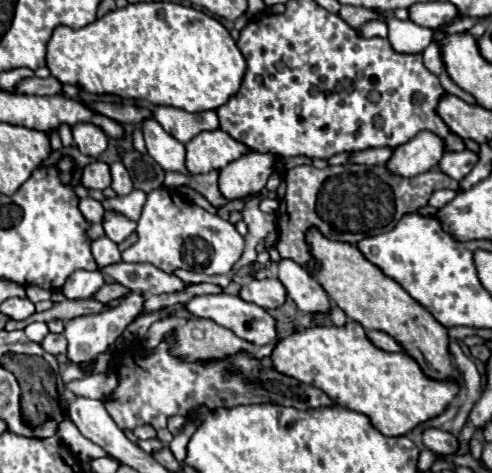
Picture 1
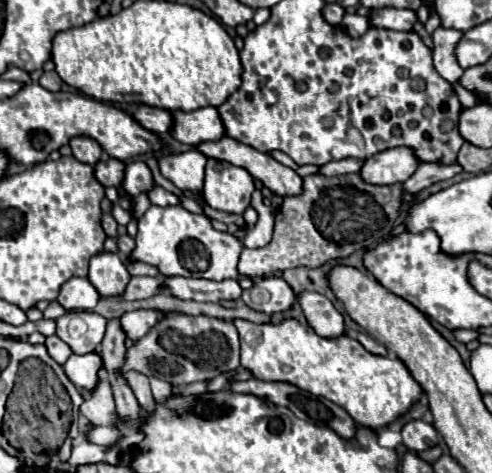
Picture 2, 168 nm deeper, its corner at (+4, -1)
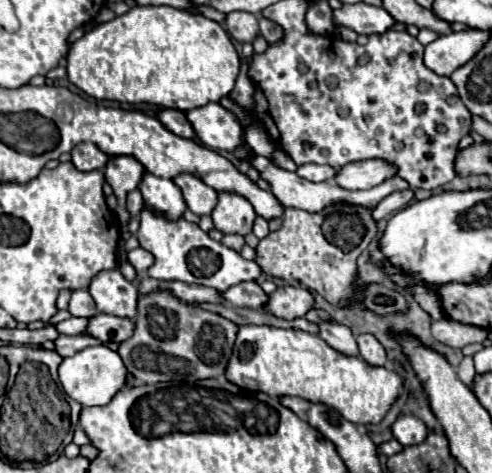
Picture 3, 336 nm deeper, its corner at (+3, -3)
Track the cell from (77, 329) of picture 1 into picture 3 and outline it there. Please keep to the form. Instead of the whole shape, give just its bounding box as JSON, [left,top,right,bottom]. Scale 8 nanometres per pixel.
[55,317,89,335]

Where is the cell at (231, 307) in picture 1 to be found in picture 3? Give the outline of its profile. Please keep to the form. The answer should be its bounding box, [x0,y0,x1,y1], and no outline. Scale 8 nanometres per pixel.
[89,313,135,343]

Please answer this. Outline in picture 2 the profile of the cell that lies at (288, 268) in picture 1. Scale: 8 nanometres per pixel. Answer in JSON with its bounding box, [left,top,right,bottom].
[298,291,346,339]

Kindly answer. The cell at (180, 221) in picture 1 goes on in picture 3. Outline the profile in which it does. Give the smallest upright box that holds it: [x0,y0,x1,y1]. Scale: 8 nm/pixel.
[137,207,261,291]

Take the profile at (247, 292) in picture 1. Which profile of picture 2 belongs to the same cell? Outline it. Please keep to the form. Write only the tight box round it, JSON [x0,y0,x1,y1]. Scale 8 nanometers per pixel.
[242,277,296,315]

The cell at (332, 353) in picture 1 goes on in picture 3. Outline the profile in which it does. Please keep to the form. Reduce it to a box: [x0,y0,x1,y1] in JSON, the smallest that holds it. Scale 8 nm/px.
[227,327,403,425]

